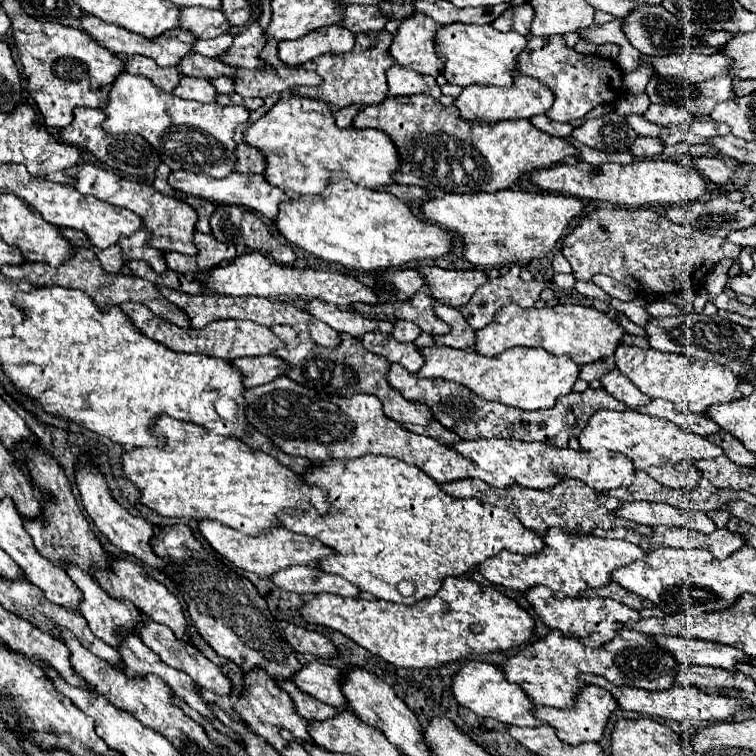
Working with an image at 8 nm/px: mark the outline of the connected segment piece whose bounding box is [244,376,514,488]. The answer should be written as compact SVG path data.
M278 376L268 384L248 388L244 392L246 400L246 420L248 424L268 436L276 448L292 456L304 456L308 460L328 460L328 458L358 458L364 454L374 456L394 456L406 464L414 464L424 470L438 484L462 480L462 478L480 478L494 488L504 488L514 484L508 476L498 476L484 472L472 460L460 456L456 450L440 444L434 438L418 436L404 430L394 420L388 420L380 408L380 400L372 394L356 394L352 398L326 396L318 394L312 388L288 380L288 376Z

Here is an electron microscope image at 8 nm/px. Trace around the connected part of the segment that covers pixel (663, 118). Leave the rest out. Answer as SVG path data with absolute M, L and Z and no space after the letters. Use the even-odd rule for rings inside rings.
M650 104L650 108L644 112L644 118L654 122L654 124L682 124L682 122L692 122L694 114L688 112L686 108L680 106L662 106L662 104Z

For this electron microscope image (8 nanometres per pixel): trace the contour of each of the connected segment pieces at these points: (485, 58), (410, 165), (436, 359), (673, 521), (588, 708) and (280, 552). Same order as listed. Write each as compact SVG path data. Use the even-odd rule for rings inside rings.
M444 24L434 34L434 50L444 60L442 76L448 84L470 86L470 84L496 84L510 86L512 70L516 70L516 56L524 48L526 38L516 32L498 32L492 24Z
M414 94L414 96L386 96L380 104L362 108L352 122L354 128L376 128L386 132L400 156L400 170L392 176L398 184L414 184L430 194L468 194L468 192L498 192L504 188L512 188L512 184L518 182L518 178L526 172L532 172L536 168L548 168L552 164L562 162L566 156L576 156L578 150L570 146L562 138L548 136L536 128L532 128L530 120L508 120L508 122L468 122L460 116L460 112L454 106L442 106L436 98L426 94Z
M430 346L420 350L424 368L418 370L420 378L442 378L466 386L484 400L496 400L506 406L522 410L552 408L558 396L572 390L580 366L570 356L552 356L542 348L508 348L496 356L482 356L478 352L456 350L448 346Z
M624 502L618 510L618 516L646 524L646 526L686 526L696 528L698 532L714 532L716 524L712 518L708 518L704 512L696 510L682 510L668 504L656 504L656 502Z
M584 686L578 690L578 696L574 700L572 708L548 708L548 706L534 706L532 714L554 728L556 736L564 740L566 744L582 744L582 742L600 742L604 734L604 726L610 718L610 714L616 710L616 700L610 692L606 692L600 686Z
M200 520L198 522L198 530L204 536L204 540L220 554L224 556L228 562L232 562L236 568L242 568L246 572L254 572L258 576L272 576L272 572L278 572L286 566L294 566L294 564L304 564L304 566L316 566L316 560L320 560L322 556L328 556L328 546L320 544L320 540L304 536L304 534L294 534L282 526L274 526L268 528L268 532L260 534L260 536L246 536L238 530L232 530L216 520Z

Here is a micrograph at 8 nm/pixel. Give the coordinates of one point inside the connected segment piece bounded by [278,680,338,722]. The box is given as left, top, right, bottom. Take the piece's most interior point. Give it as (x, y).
(310, 708)

